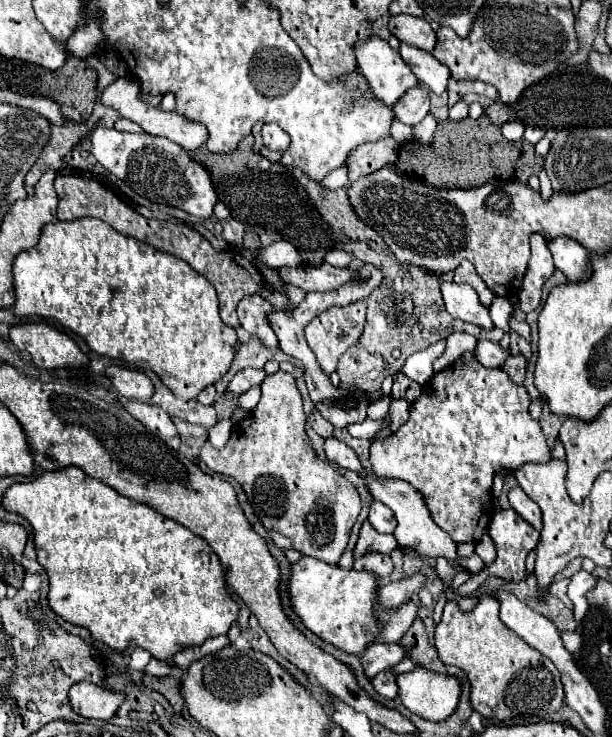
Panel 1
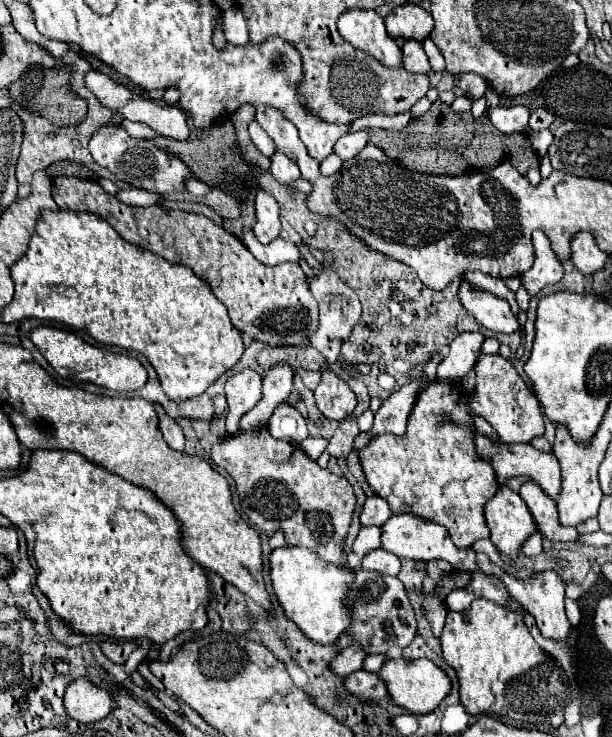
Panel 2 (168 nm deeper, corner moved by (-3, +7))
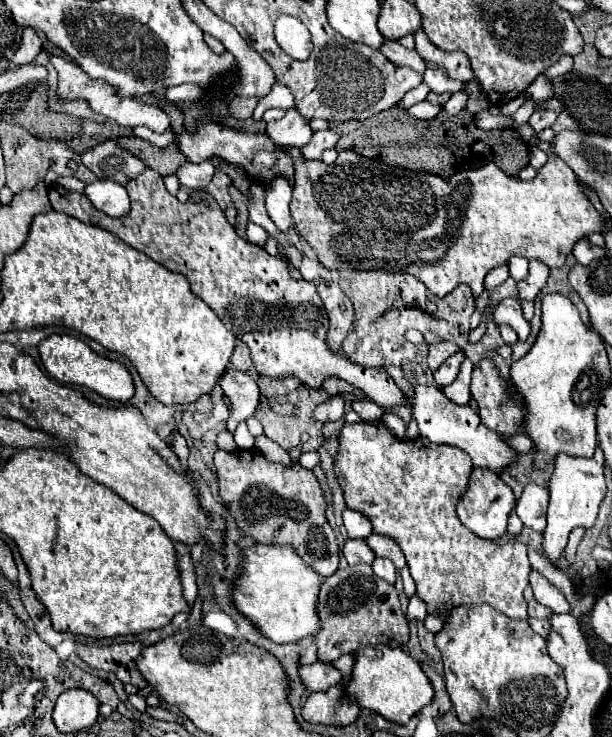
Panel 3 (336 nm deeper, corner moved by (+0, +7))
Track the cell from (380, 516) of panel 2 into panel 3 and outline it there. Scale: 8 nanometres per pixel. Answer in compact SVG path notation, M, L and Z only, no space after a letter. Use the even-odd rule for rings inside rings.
M345 508L343 522L345 522L345 528L347 528L349 538L367 538L373 532L371 520L363 512L359 512L359 510Z

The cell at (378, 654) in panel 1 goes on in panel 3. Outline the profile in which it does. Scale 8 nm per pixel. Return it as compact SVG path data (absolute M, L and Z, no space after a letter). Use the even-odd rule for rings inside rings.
M317 660L315 664L301 666L301 678L305 678L305 686L309 688L309 692L319 692L333 684L339 684L343 680L343 674L331 662Z

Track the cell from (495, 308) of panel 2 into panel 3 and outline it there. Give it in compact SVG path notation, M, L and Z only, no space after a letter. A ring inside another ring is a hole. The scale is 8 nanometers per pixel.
M505 298L505 300L501 300L501 302L495 306L493 322L495 322L497 326L501 326L501 324L511 326L511 328L517 332L517 336L519 336L521 342L527 340L529 330L531 330L531 328L529 328L529 322L523 318L523 312L521 312L521 306L519 306L519 300L517 300L517 298Z

